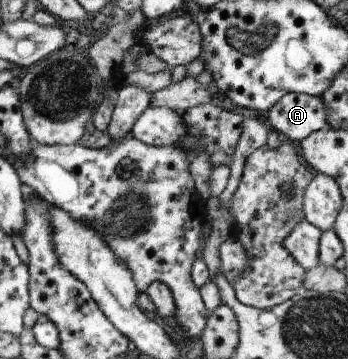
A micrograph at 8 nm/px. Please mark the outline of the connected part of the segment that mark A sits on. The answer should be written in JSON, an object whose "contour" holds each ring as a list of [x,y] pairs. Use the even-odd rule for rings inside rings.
{"contour":[[[289,93],[267,112],[267,124],[285,140],[301,144],[311,133],[330,128],[329,116],[320,96]]]}

